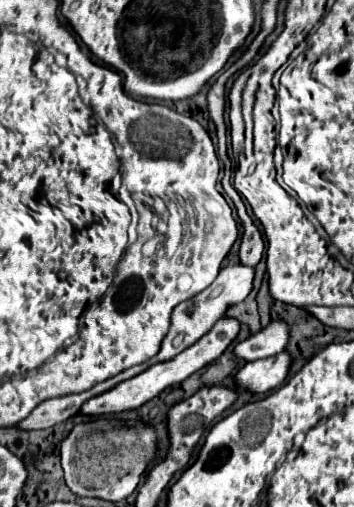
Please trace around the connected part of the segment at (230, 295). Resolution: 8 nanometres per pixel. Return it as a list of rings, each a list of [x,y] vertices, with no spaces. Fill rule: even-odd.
[[[246,265],[224,267],[218,273],[216,281],[208,289],[204,289],[202,293],[198,293],[190,301],[180,303],[172,313],[172,327],[170,327],[168,335],[164,337],[164,341],[162,341],[162,349],[156,357],[152,357],[152,363],[168,361],[168,359],[176,357],[180,351],[184,351],[186,347],[194,345],[204,333],[208,333],[214,327],[214,323],[218,319],[224,317],[224,313],[230,305],[236,305],[236,303],[240,303],[248,297],[248,293],[252,291],[252,279],[254,279],[254,269],[252,267],[246,267]]]

